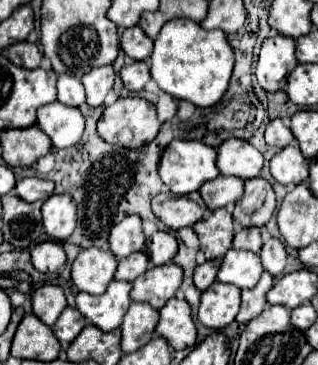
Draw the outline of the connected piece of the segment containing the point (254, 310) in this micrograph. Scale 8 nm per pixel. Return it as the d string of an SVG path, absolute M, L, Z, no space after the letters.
M264 272L260 282L254 288L242 290L242 308L240 308L238 316L236 316L238 322L248 324L252 318L262 314L262 310L266 308L266 292L272 288L272 284L274 284L272 274Z

